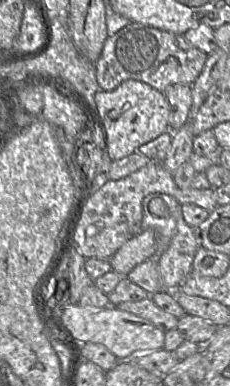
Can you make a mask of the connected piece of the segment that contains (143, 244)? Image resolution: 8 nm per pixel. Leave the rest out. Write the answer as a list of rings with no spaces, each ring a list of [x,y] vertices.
[[[153,229],[142,230],[109,259],[112,270],[120,276],[127,276],[137,265],[156,253],[156,233]]]

